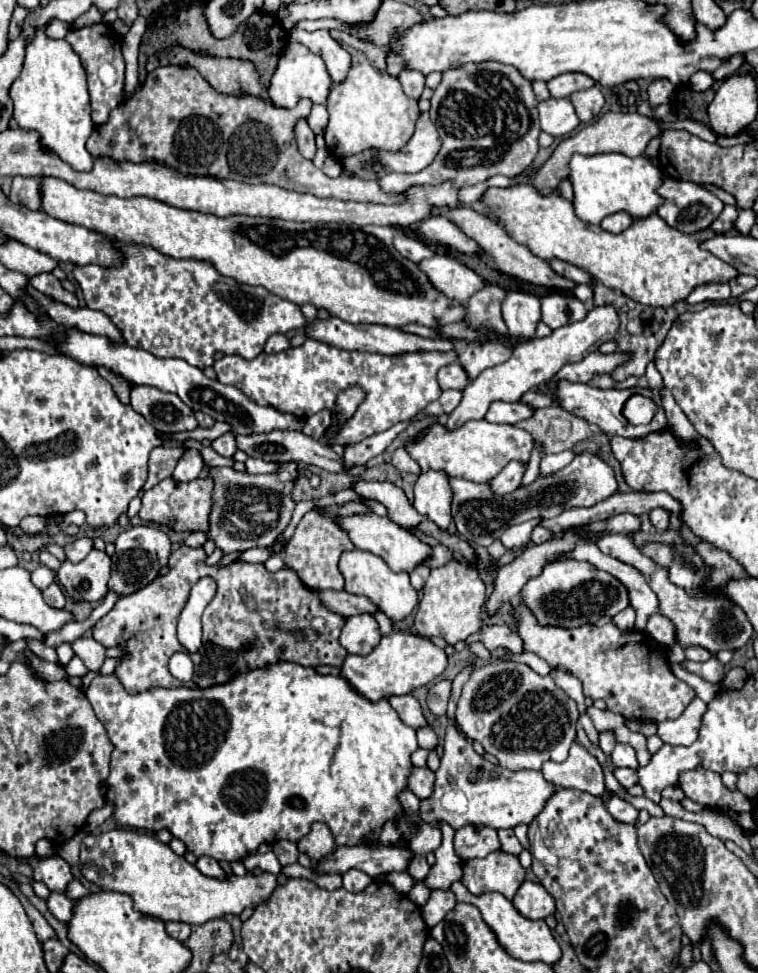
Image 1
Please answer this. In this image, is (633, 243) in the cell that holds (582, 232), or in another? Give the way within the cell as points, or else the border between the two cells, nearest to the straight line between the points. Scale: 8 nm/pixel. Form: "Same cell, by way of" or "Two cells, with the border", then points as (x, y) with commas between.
Same cell, by way of (628, 246)

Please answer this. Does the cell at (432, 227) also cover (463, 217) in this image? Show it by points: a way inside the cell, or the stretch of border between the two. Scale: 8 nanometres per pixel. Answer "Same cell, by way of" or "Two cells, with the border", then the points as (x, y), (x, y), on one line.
Two cells, with the border (432, 215), (443, 215), (452, 223), (455, 223), (469, 238), (477, 242), (483, 249), (483, 252), (485, 252), (485, 258)

